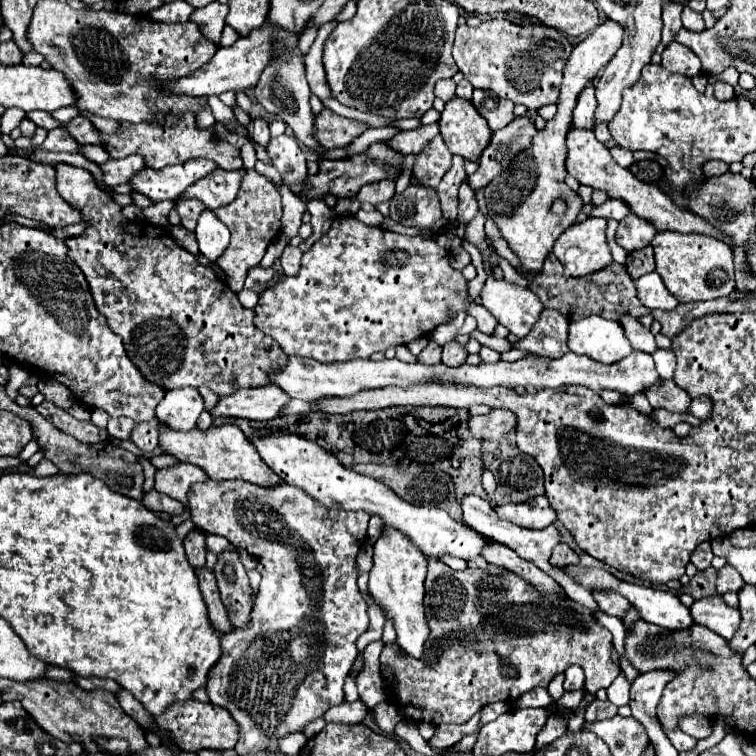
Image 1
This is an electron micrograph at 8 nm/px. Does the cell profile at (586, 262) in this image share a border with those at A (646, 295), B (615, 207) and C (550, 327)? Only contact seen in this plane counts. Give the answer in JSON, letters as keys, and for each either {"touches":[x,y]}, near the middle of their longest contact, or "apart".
{"A":"apart","B":{"touches":[598,217]},"C":"apart"}

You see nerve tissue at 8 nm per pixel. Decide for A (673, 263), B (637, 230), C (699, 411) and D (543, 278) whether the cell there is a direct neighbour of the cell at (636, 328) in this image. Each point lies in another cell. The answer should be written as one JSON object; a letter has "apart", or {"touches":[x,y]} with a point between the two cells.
{"A":"apart","B":"apart","C":"apart","D":{"touches":[628,313]}}

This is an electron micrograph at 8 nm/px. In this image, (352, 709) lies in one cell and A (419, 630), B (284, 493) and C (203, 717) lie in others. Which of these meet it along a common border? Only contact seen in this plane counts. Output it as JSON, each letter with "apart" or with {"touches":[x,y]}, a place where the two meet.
{"A":"apart","B":{"touches":[331,707]},"C":"apart"}

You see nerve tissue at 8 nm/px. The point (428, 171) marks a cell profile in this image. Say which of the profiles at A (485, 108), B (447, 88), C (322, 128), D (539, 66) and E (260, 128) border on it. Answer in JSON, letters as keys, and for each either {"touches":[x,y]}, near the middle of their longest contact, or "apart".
{"A":"apart","B":"apart","C":"apart","D":"apart","E":"apart"}

